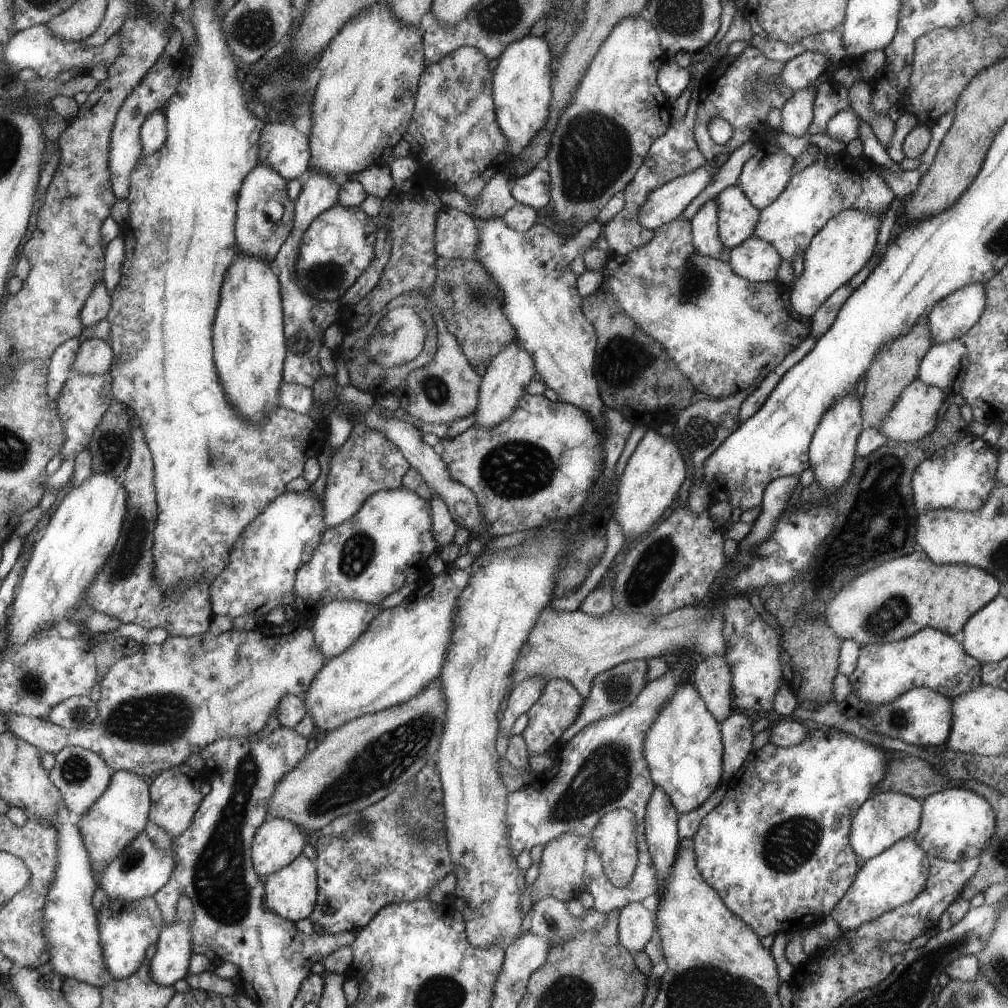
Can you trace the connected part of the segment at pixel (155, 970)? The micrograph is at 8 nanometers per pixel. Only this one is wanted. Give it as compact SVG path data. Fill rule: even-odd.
M188 896L178 898L177 919L174 924L166 924L161 930L161 935L156 940L156 952L150 964L150 978L160 986L173 986L176 982L187 978L188 964L193 952L192 922L194 922L194 908Z

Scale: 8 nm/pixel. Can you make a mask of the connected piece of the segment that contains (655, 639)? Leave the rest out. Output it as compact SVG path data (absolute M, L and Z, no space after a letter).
M704 602L702 605L696 604L695 606L686 606L680 608L678 611L670 612L669 614L663 616L655 616L648 614L627 614L621 613L620 615L614 614L614 612L608 612L605 616L594 617L589 615L588 613L581 612L580 610L574 612L556 612L554 608L550 606L542 612L536 626L534 626L534 630L530 633L530 638L526 640L526 646L520 650L520 656L515 661L513 670L512 670L512 684L510 684L510 690L512 690L512 686L516 686L518 682L522 682L522 680L526 680L526 678L544 678L547 682L553 680L554 678L560 678L561 680L568 680L570 684L576 688L576 691L580 696L582 696L583 700L590 696L590 692L593 691L593 680L598 677L598 674L602 672L609 671L610 669L618 666L618 664L623 664L624 662L632 661L632 660L650 660L652 658L662 658L665 657L667 659L679 659L680 656L690 656L690 664L697 665L702 662L702 660L706 660L706 658L712 656L726 656L726 648L727 645L723 636L723 627L725 623L724 610L720 605L714 605L712 608L710 605L707 605L707 602Z

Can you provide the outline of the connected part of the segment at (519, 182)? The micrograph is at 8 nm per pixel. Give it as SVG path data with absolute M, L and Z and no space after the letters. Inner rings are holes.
M534 167L528 174L510 179L509 185L516 203L530 206L536 211L546 207L551 200L549 173L540 168Z

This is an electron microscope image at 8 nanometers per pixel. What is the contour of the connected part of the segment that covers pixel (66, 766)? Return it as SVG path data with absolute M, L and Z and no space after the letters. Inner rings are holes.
M68 746L56 753L56 764L50 770L49 777L53 780L54 786L60 789L66 808L76 819L79 819L106 791L114 772L98 754L84 748Z

